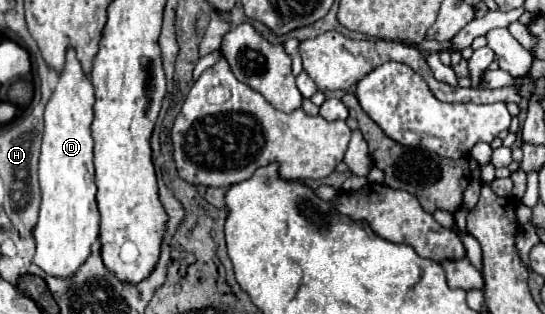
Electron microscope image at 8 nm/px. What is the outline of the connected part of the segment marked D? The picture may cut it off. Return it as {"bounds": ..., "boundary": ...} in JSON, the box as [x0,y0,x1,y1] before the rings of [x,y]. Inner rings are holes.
{"bounds":[34,49,100,277],"boundary":[[[74,49],[66,51],[66,65],[60,71],[58,85],[46,105],[44,111],[44,137],[42,137],[42,153],[40,153],[40,189],[42,189],[42,205],[38,225],[34,229],[36,237],[36,255],[34,263],[44,269],[48,275],[70,277],[74,271],[86,261],[90,255],[90,247],[98,237],[100,227],[100,211],[96,203],[96,183],[94,183],[94,141],[90,135],[92,125],[92,107],[94,107],[94,85],[90,77],[84,73],[82,63],[76,57]]]}

